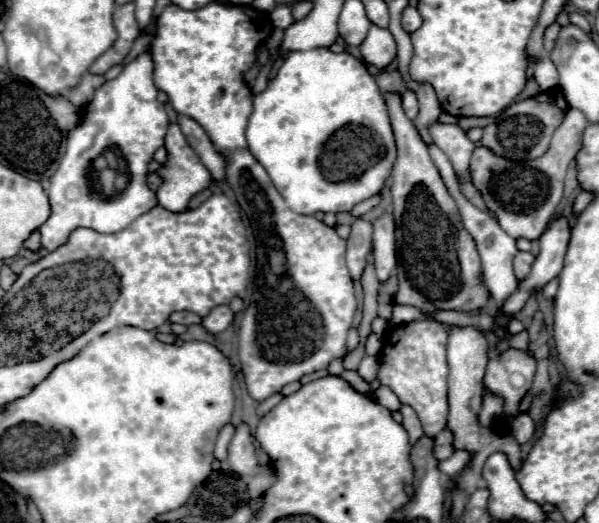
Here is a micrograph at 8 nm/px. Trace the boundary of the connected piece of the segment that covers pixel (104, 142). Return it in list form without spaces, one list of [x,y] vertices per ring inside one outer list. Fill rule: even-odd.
[[[146,52],[126,64],[114,80],[104,82],[94,92],[92,102],[84,108],[80,126],[76,126],[76,130],[68,134],[66,154],[56,174],[50,178],[50,218],[38,228],[42,234],[42,248],[50,252],[56,250],[64,242],[68,242],[68,234],[76,228],[92,228],[104,234],[124,230],[140,214],[146,214],[150,208],[156,206],[156,196],[146,186],[146,166],[152,154],[164,144],[164,134],[168,128],[164,104],[160,104],[156,96],[158,88],[152,82],[152,58]],[[114,146],[128,162],[130,182],[122,194],[114,198],[102,198],[94,190],[88,170],[100,154]]]

